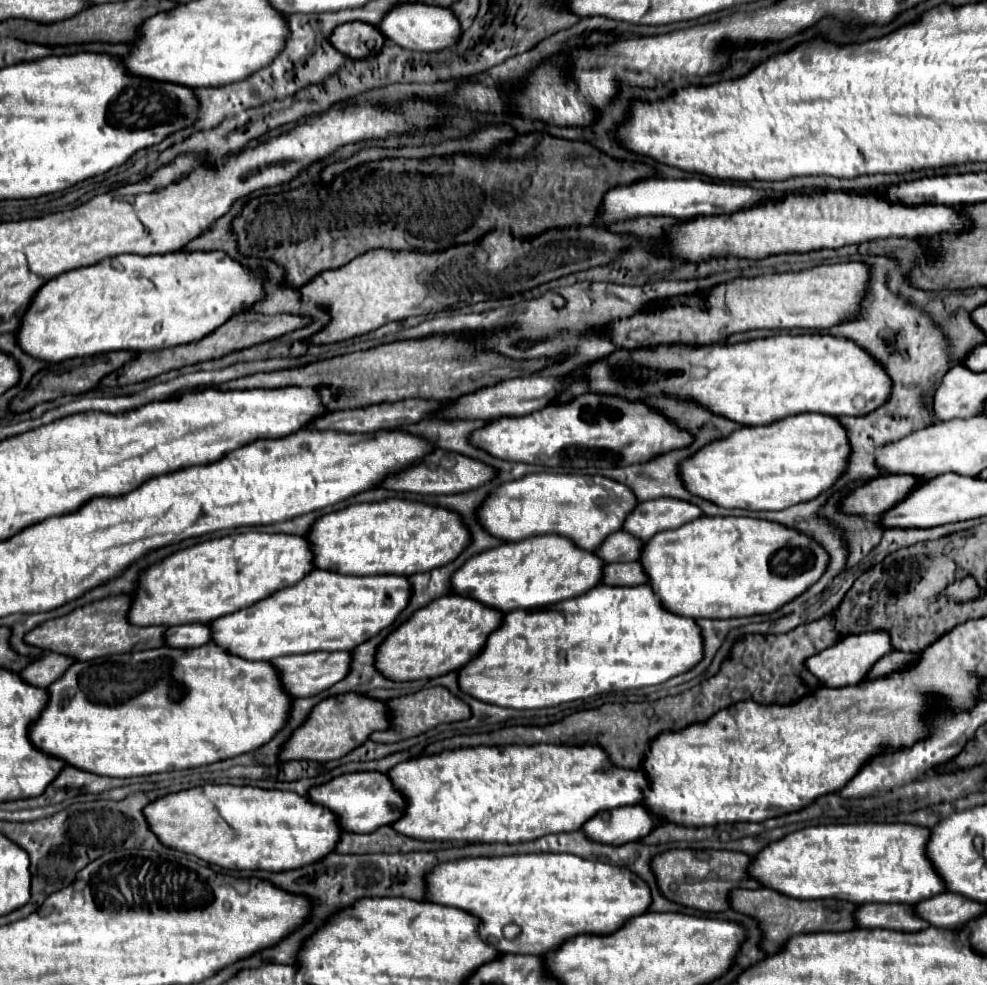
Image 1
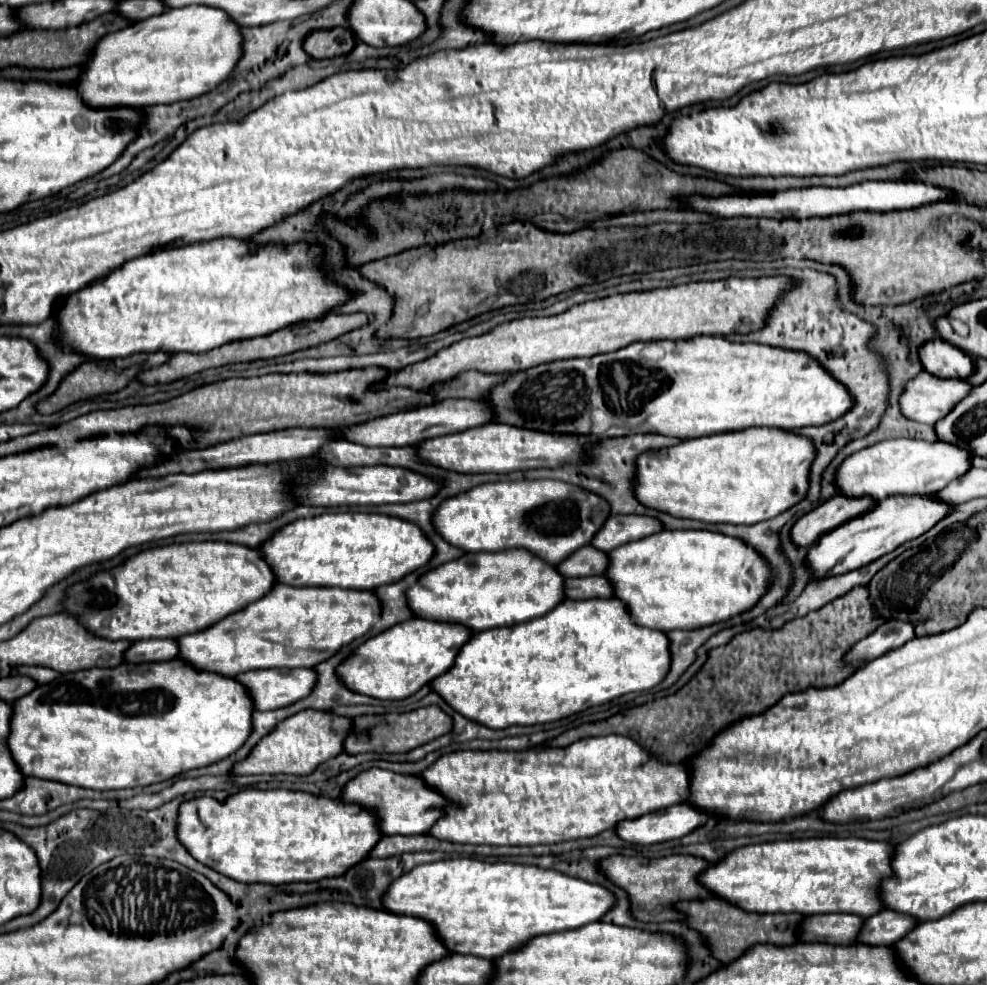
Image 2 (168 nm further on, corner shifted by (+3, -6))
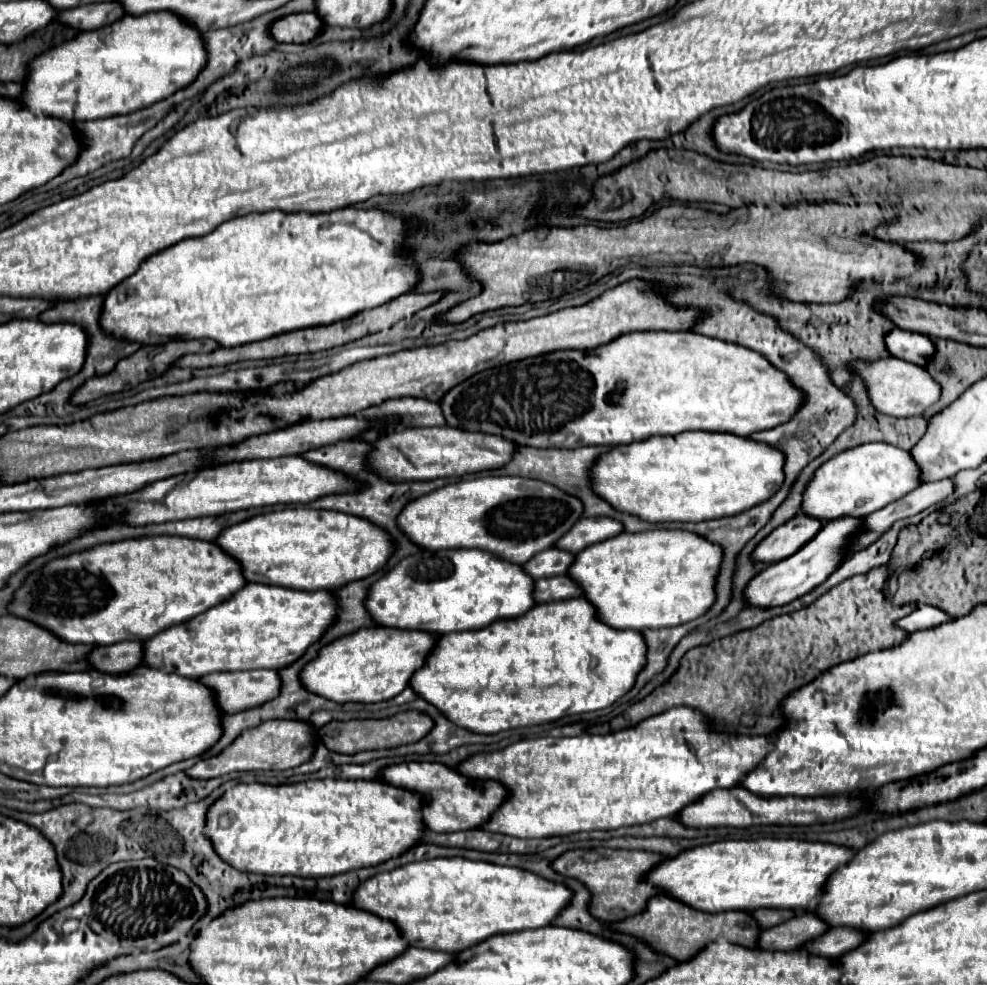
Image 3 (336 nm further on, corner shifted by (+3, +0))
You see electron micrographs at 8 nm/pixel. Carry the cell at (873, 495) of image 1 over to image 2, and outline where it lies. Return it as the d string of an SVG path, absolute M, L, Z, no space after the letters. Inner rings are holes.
M831 497L829 501L821 503L813 511L805 513L797 523L791 527L791 541L797 547L811 547L815 539L825 535L827 531L833 531L839 527L839 523L845 523L863 511L869 511L869 507L875 501L871 497L859 497L859 499L849 499L849 497Z

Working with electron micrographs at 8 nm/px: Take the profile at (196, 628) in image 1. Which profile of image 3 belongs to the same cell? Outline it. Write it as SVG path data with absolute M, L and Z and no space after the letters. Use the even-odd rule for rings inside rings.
M121 641L115 645L97 647L91 651L89 661L103 673L127 673L129 669L139 667L139 661L143 661L143 643Z

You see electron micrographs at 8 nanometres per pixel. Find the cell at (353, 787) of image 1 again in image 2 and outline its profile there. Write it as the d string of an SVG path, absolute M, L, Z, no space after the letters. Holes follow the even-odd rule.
M379 767L367 769L367 771L359 773L355 779L351 779L345 785L341 799L359 803L359 805L375 811L379 817L381 831L385 831L389 835L395 835L395 833L425 835L443 817L445 807L451 805L439 791L433 791L417 775L401 775L401 773L393 773L393 771L379 769Z

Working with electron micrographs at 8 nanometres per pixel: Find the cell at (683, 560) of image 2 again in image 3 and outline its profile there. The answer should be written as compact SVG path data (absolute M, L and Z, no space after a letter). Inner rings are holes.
M681 529L619 533L577 553L571 577L595 603L599 619L615 629L661 629L697 619L717 601L717 575L723 563L719 545Z

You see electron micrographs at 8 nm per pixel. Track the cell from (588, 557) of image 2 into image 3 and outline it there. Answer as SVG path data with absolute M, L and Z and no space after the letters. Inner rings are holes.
M551 547L551 549L535 555L523 567L527 569L527 573L531 573L531 577L539 579L539 577L553 577L559 573L569 573L573 563L575 563L575 553Z

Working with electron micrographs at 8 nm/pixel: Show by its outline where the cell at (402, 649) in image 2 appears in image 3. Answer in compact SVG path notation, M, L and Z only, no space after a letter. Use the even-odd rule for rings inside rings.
M367 627L359 629L351 635L345 635L329 645L325 645L319 651L319 657L313 659L301 673L303 685L325 699L337 701L337 703L347 703L347 701L359 701L359 703L377 703L377 701L387 701L399 695L411 681L411 675L425 665L425 657L435 649L439 637L427 637L427 633L399 633L397 629L383 629L383 627Z

